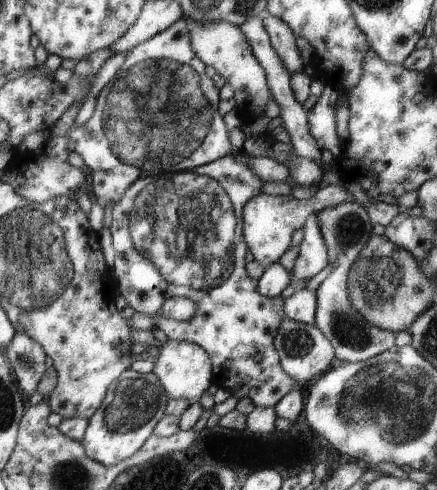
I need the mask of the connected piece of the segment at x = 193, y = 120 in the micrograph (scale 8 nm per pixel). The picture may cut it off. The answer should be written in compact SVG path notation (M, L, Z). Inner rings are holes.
M180 17L174 24L171 24L168 28L165 28L162 32L152 36L148 40L137 44L128 51L128 56L122 64L122 68L113 76L112 80L106 84L106 87L102 88L102 92L98 94L96 98L96 106L94 106L94 112L82 126L71 129L68 133L68 152L76 152L84 160L84 164L92 170L92 192L96 197L96 202L102 206L107 207L111 204L114 206L122 196L124 192L130 188L130 184L134 184L138 178L146 178L146 176L158 177L163 173L192 171L193 168L214 162L220 157L226 156L232 152L232 144L230 144L230 138L228 138L229 131L224 124L223 116L218 114L220 100L220 89L215 85L214 80L205 75L206 65L202 60L196 56L194 48L192 48L192 42L190 42L190 30L188 30L188 24L186 20Z

